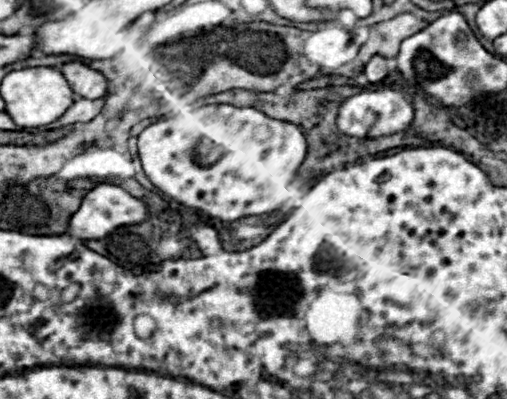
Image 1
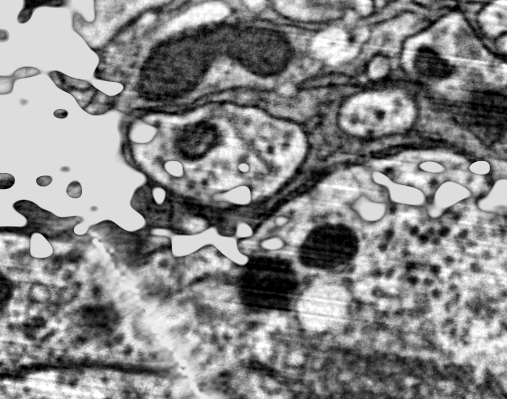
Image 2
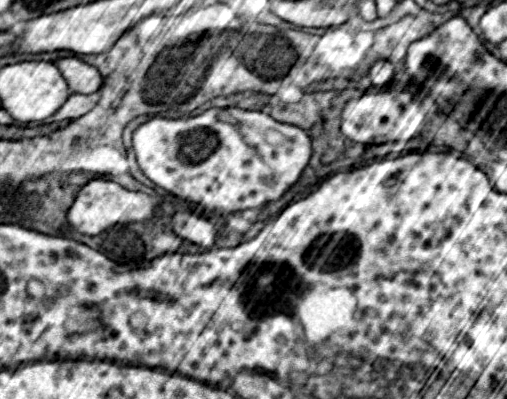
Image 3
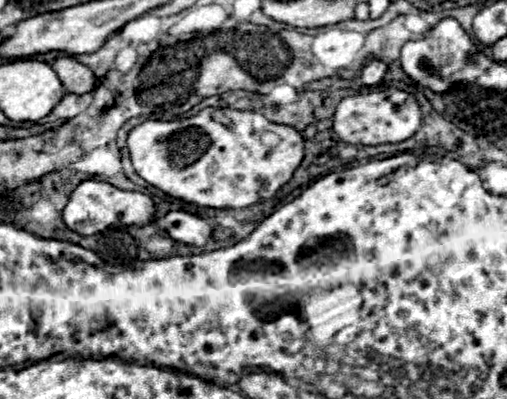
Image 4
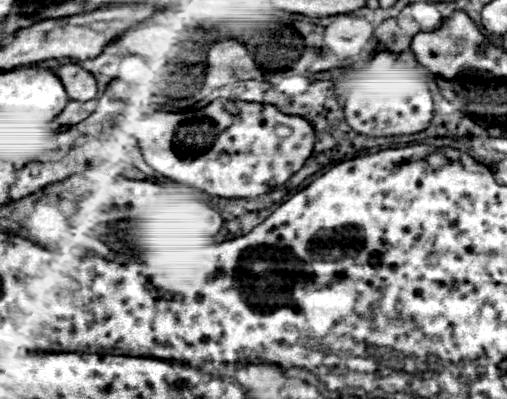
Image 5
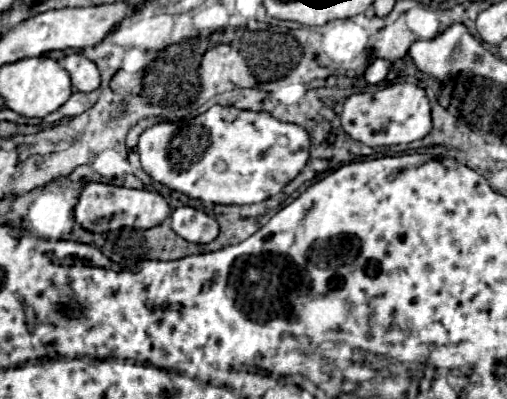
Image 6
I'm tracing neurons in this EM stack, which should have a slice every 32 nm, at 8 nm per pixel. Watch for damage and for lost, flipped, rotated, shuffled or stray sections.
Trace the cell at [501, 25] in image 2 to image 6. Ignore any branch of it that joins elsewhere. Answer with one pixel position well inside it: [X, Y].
[494, 24]

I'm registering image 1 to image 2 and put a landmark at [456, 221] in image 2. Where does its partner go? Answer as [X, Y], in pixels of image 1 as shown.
[454, 221]

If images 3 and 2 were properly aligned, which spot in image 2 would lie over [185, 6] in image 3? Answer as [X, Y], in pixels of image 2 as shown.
[181, 1]

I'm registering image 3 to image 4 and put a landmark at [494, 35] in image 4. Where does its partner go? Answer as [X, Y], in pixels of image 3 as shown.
[501, 34]

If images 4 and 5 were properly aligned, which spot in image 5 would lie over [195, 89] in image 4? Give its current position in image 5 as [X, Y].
[206, 79]

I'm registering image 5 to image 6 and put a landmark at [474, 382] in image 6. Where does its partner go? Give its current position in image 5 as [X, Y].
[478, 374]

